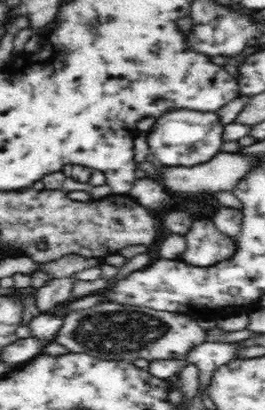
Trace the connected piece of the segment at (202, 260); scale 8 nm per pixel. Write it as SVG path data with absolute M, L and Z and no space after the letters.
M212 216L196 217L191 231L185 235L186 250L181 259L189 265L209 267L226 261L235 253L235 238L219 231Z

